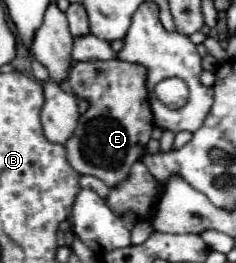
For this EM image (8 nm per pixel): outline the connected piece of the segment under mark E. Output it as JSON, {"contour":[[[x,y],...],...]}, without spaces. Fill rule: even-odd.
{"contour":[[[98,60],[98,62],[76,62],[68,82],[80,98],[90,102],[88,112],[80,116],[80,124],[76,128],[76,134],[66,142],[68,150],[68,162],[74,170],[80,174],[90,174],[106,182],[108,186],[116,186],[122,182],[132,164],[146,152],[146,144],[152,138],[152,128],[154,128],[154,116],[150,112],[150,102],[148,102],[148,92],[146,92],[146,68],[140,64],[130,64],[124,60]]]}

